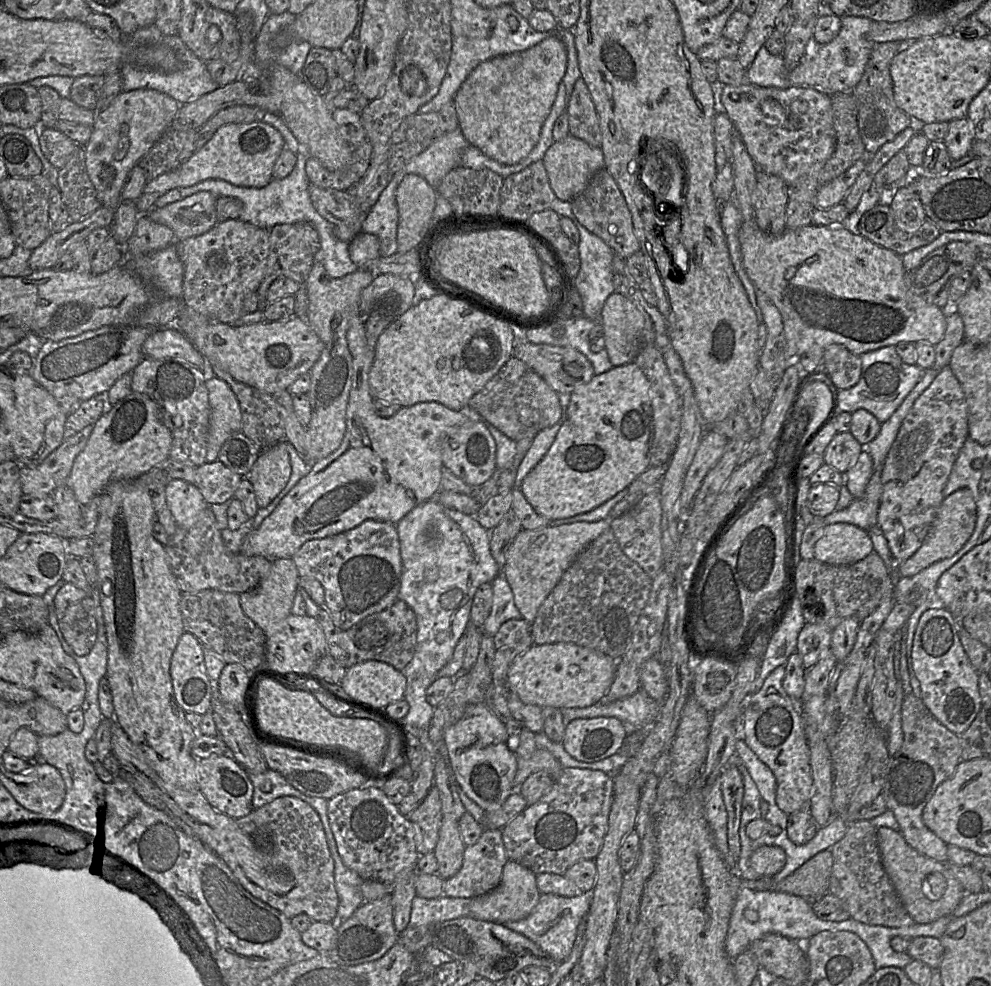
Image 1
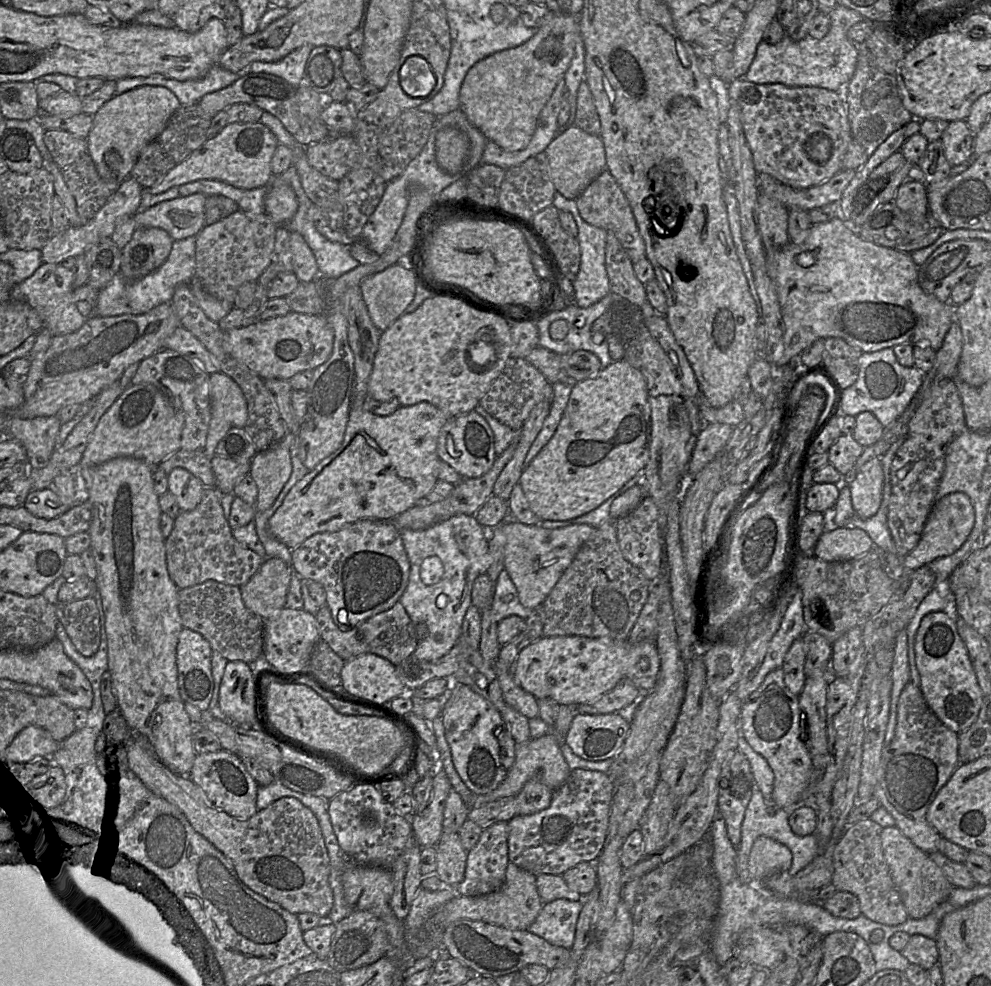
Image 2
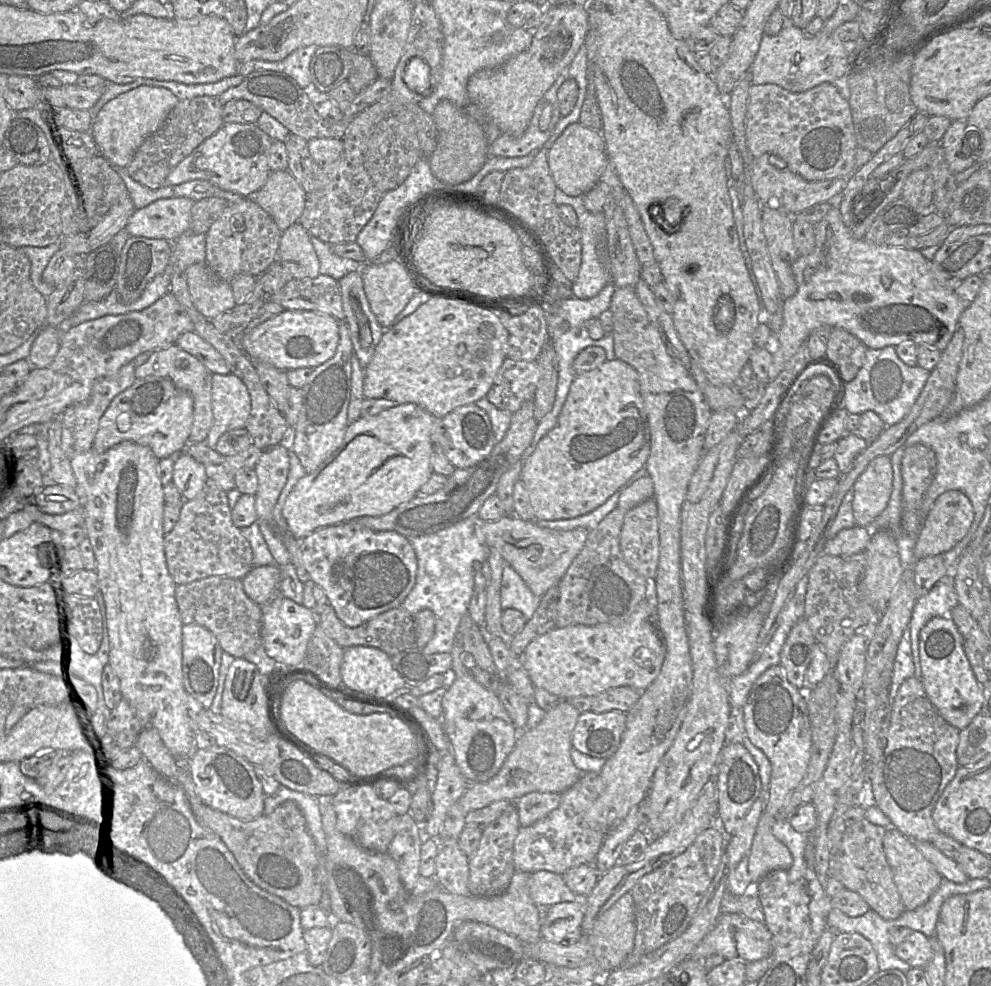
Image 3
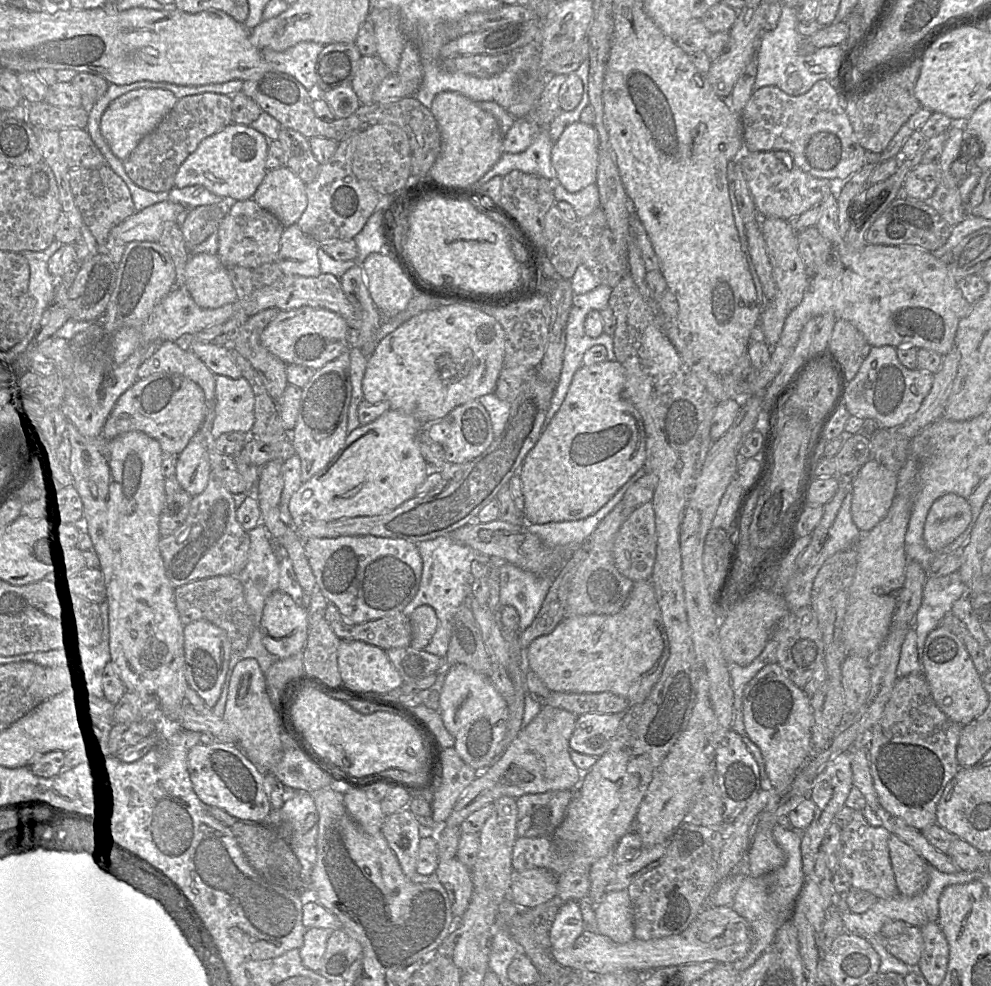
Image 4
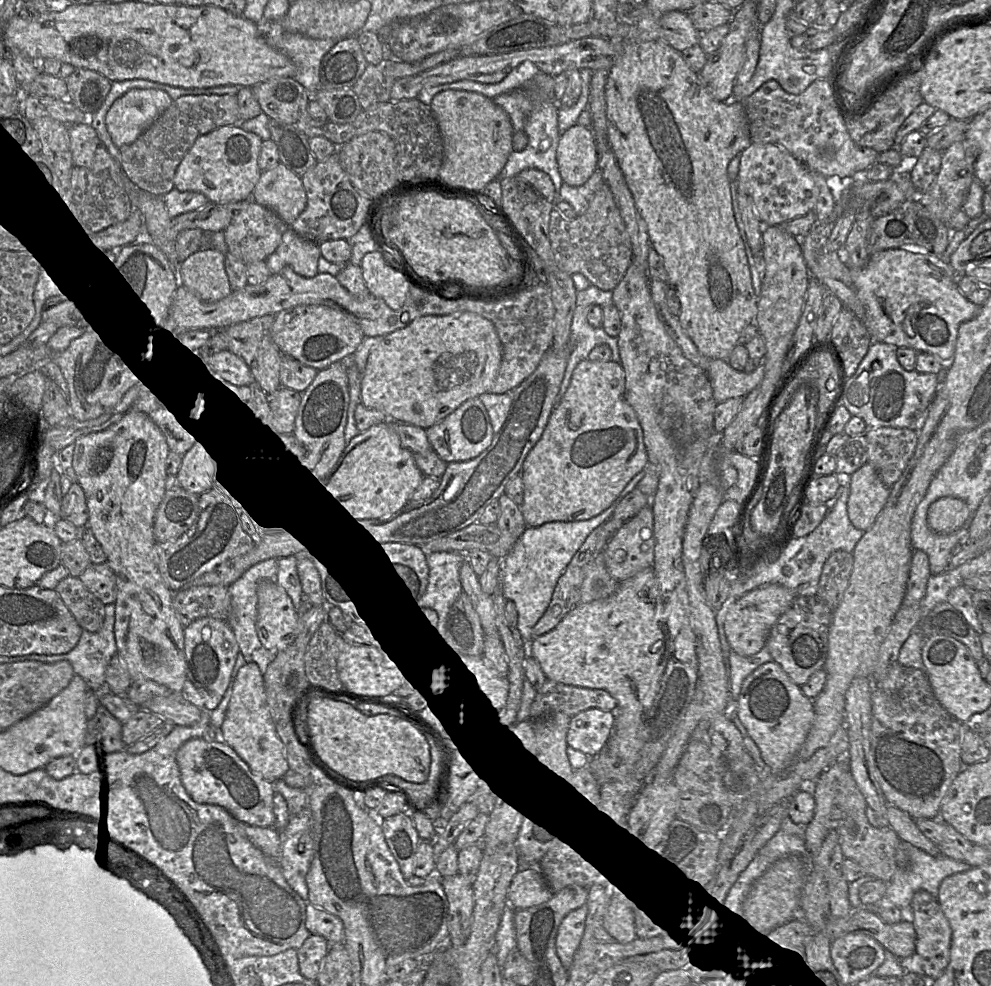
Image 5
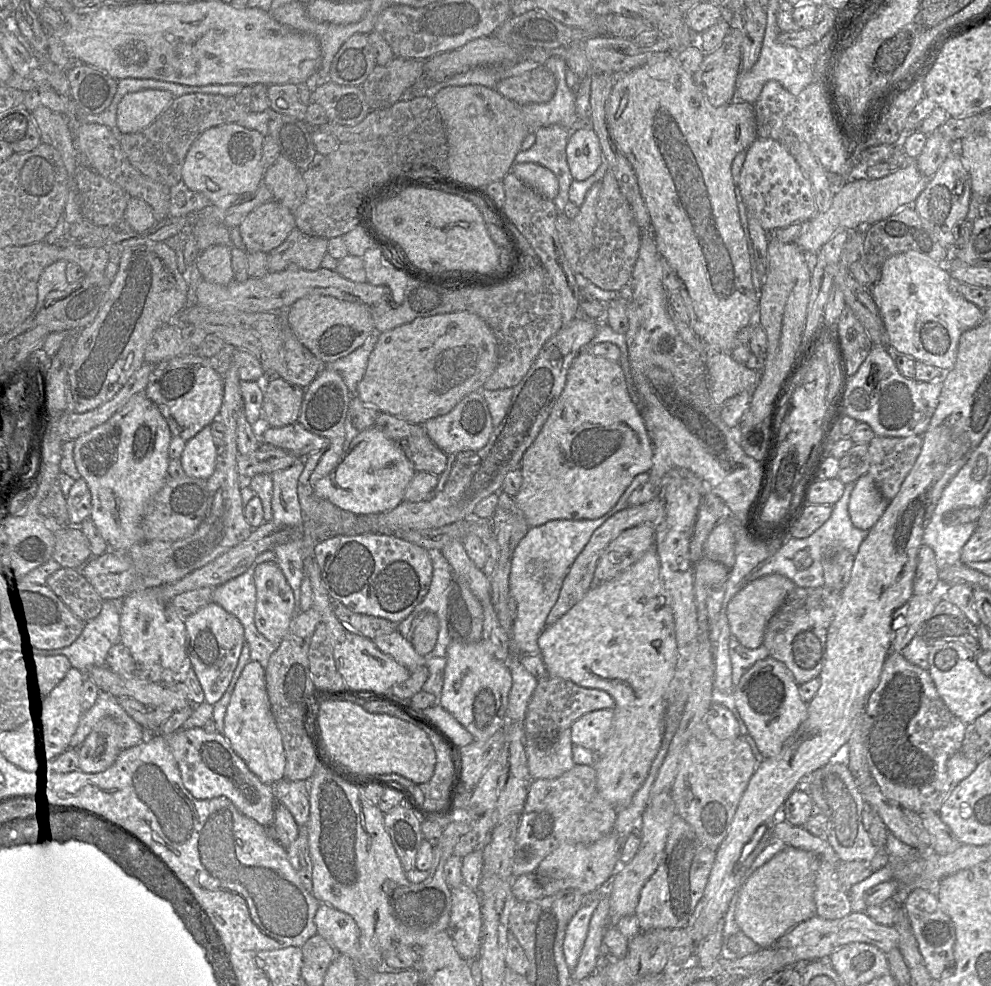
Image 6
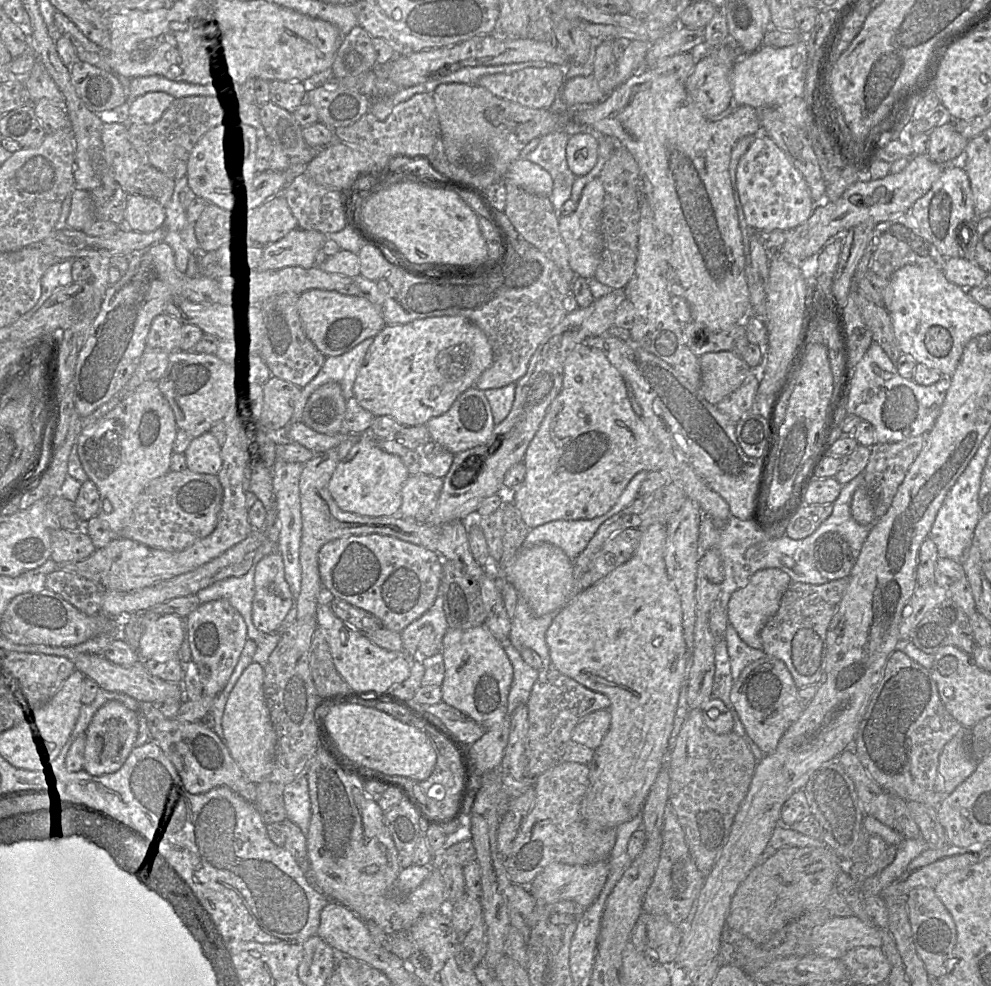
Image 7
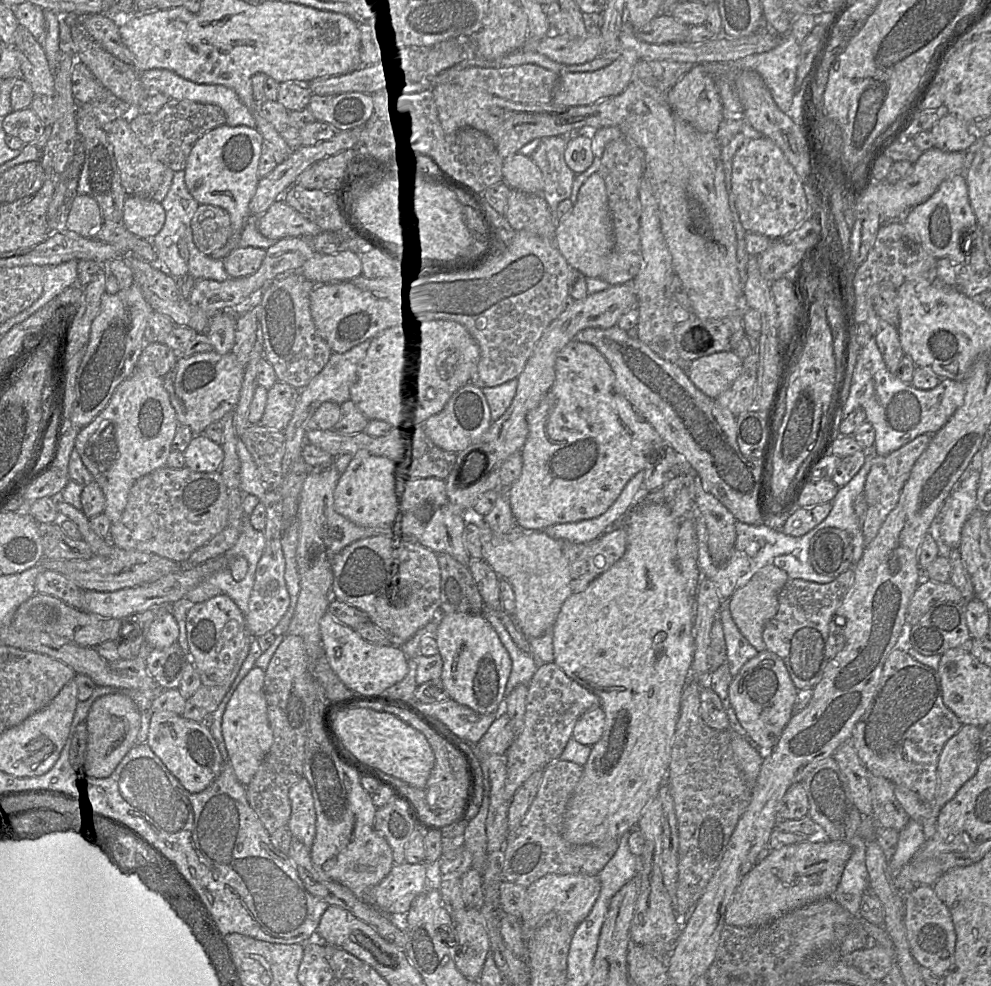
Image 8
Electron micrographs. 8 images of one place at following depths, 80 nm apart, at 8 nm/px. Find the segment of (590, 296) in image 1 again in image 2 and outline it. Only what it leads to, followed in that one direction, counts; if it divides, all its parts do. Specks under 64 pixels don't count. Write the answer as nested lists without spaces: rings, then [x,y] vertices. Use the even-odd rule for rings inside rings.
[[[555,191],[552,205],[559,211],[566,211],[572,214],[577,228],[577,240],[580,248],[580,268],[573,283],[576,305],[581,308],[588,308],[611,292],[610,282],[606,271],[606,237],[607,231],[592,226],[582,219],[579,214],[576,200],[569,200]]]

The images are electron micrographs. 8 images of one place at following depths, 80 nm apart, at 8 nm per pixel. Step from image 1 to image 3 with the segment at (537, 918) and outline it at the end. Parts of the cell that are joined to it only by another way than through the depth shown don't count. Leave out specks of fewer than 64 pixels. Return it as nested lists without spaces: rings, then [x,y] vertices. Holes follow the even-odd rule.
[[[560,902],[549,906],[540,928],[541,937],[552,943],[570,945],[583,935],[583,907],[575,902]]]

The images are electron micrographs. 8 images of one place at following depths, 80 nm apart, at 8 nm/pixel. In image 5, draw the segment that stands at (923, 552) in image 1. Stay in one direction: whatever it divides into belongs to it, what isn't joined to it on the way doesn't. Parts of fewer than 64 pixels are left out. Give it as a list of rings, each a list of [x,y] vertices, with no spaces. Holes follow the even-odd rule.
[[[942,497],[930,504],[927,525],[938,534],[950,534],[959,530],[969,517],[967,504],[958,498]]]

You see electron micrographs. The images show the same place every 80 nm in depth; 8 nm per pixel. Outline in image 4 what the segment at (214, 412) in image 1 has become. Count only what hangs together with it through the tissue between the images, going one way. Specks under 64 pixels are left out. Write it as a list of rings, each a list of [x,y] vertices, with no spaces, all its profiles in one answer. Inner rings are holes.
[[[215,375],[213,438],[232,431],[250,433],[255,421],[254,401],[252,388],[245,378]]]

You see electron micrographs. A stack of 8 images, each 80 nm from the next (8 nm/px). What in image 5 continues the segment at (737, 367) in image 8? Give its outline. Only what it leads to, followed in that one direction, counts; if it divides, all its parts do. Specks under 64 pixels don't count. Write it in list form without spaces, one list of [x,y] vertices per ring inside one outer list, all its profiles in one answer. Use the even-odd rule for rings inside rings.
[[[711,359],[707,371],[713,397],[717,403],[731,398],[744,398],[755,389],[764,377],[764,364],[753,372],[737,371],[727,360]]]

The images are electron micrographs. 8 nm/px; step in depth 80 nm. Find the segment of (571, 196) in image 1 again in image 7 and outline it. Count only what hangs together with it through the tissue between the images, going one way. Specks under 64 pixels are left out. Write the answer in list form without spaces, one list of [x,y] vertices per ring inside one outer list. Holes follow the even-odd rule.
[[[577,133],[569,137],[566,160],[575,177],[589,173],[597,163],[598,141],[590,133]]]

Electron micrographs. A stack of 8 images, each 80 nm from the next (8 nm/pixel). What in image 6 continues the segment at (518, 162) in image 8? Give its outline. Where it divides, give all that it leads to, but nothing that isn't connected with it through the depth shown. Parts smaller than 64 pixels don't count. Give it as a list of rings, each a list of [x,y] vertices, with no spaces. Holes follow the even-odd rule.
[[[514,163],[510,172],[551,201],[558,194],[557,178],[550,170],[539,164]]]

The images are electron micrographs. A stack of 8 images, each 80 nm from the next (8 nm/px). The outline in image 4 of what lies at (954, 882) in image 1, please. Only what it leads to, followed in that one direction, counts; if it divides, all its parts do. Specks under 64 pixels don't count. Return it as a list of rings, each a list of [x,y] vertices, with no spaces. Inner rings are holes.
[[[895,834],[888,840],[889,856],[899,892],[908,897],[922,893],[928,885],[928,864]]]

